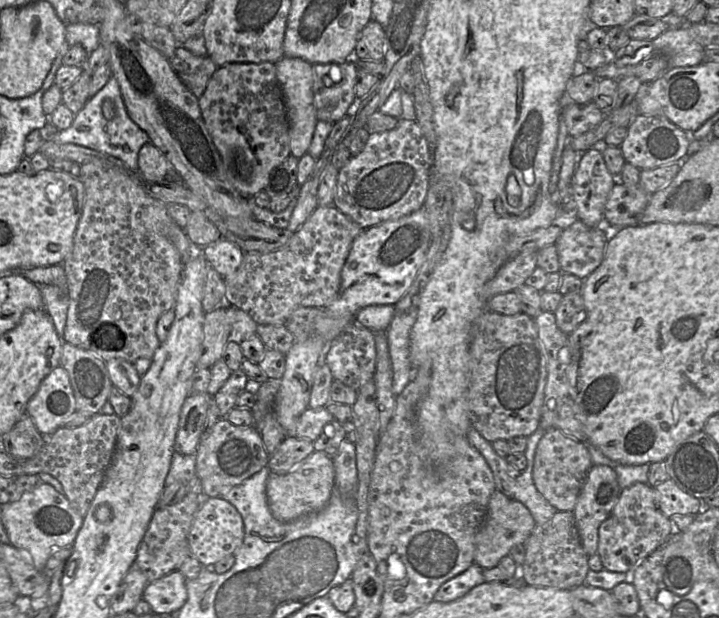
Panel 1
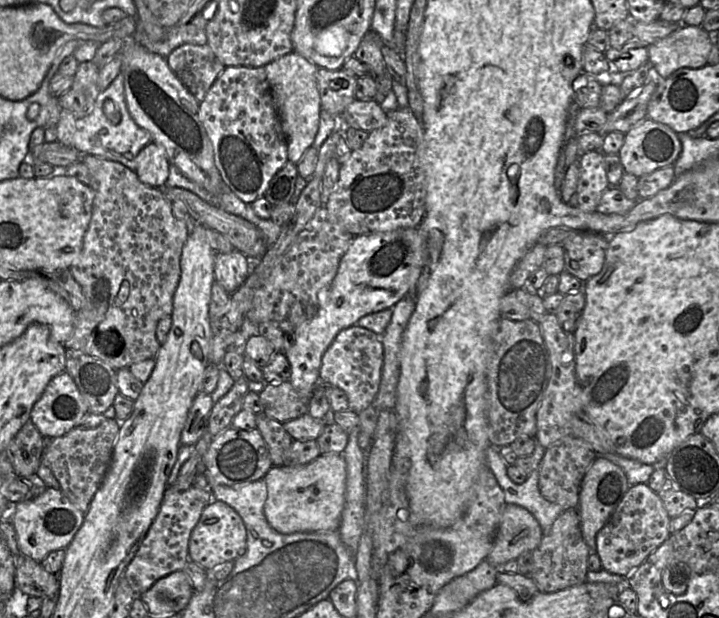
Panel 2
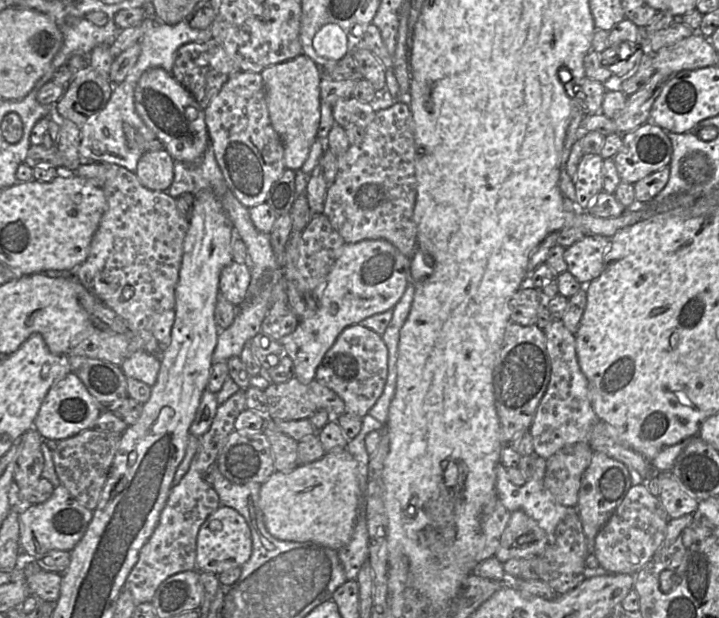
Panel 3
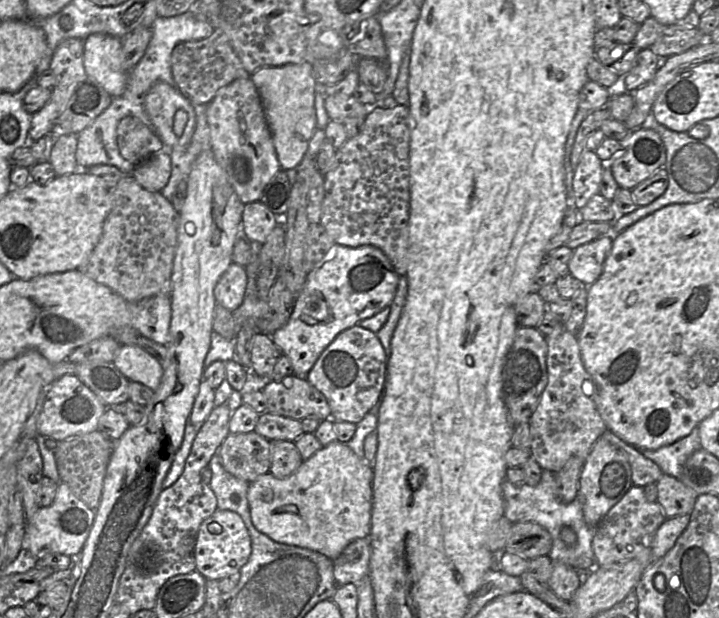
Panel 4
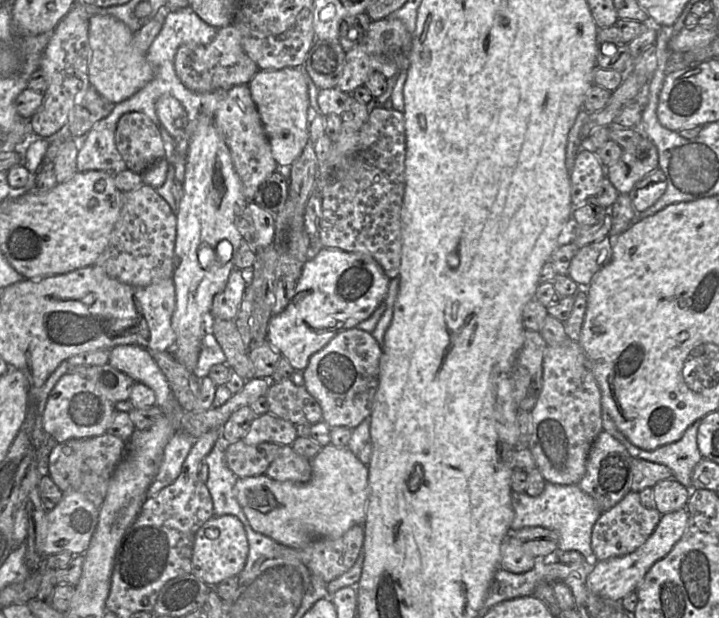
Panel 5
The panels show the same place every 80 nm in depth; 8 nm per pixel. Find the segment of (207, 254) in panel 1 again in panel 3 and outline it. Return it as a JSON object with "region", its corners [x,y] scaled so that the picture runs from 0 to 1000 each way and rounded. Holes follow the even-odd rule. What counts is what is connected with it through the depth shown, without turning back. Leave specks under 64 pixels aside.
{"region":[[[323,422],[307,439],[305,474],[321,492],[332,498],[342,482],[348,448],[344,427]]]}

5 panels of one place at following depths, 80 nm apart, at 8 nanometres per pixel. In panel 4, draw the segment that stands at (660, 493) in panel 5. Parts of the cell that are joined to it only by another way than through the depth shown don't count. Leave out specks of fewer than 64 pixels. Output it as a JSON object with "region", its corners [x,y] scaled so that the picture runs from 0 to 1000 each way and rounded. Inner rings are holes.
{"region":[[[922,765],[912,780],[914,812],[928,838],[960,832],[969,799],[946,775]]]}

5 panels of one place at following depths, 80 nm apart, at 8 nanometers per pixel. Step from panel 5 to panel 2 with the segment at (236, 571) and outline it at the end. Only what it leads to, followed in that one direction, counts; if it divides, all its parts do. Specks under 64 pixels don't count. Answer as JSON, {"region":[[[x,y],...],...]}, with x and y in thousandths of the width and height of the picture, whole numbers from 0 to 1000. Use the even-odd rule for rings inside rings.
{"region":[[[295,809],[282,825],[263,872],[263,906],[295,924],[303,914],[327,908],[342,892],[344,859],[332,832],[317,816]]]}

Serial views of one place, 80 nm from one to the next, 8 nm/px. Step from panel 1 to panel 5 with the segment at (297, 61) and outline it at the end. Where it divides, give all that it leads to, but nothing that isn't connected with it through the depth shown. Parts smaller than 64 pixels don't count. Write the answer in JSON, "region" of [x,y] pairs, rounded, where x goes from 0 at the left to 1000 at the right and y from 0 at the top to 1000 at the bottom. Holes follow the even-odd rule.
{"region":[[[421,107],[360,113],[345,141],[373,222],[380,256],[388,267],[405,269],[430,228],[431,162]]]}

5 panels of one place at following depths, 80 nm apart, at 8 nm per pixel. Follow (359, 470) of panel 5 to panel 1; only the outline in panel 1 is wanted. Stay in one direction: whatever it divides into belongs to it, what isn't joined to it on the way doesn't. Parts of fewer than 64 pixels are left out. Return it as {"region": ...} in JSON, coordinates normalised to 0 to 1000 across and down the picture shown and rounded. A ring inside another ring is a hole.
{"region":[[[437,730],[406,761],[376,767],[370,782],[373,820],[382,840],[395,846],[403,845],[451,822],[465,788],[463,741],[449,731]]]}

